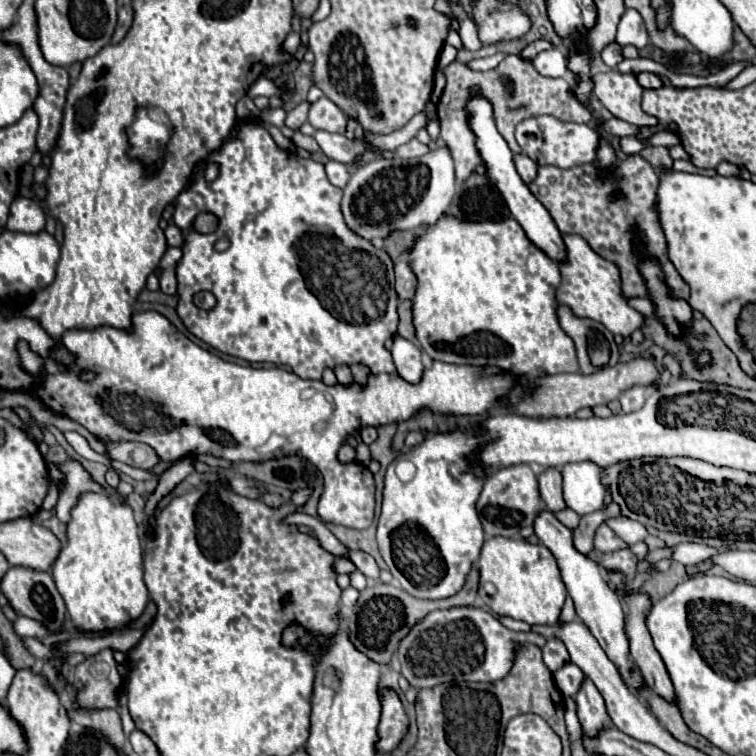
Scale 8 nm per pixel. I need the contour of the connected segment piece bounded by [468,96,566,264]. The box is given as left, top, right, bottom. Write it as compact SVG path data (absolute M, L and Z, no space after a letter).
M474 96L470 98L468 102L468 112L470 112L470 128L476 136L476 146L478 146L478 152L488 168L488 176L490 180L498 186L498 190L502 192L512 216L518 220L518 224L524 228L526 236L542 250L546 252L548 258L552 258L554 262L566 262L566 244L564 244L564 238L560 234L560 230L556 228L550 212L534 198L534 194L528 190L528 186L520 180L516 168L514 168L514 162L512 162L512 150L508 148L506 140L500 136L500 132L496 130L496 124L494 124L494 118L492 118L492 106L488 100L480 98L480 96Z

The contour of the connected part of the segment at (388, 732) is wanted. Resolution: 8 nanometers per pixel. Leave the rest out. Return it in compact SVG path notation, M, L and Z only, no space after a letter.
M380 688L380 702L382 702L382 716L378 724L378 752L392 752L408 732L408 716L402 708L402 702L394 688Z

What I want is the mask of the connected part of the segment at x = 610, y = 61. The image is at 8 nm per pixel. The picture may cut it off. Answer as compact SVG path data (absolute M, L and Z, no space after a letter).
M616 42L608 44L608 46L602 50L600 56L602 56L602 60L606 62L606 66L616 66L618 62L624 60L624 56L622 56L622 46L616 44Z

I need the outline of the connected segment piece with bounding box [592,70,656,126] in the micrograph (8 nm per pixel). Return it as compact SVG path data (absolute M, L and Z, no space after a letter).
M608 70L604 74L592 76L592 82L594 82L592 94L596 96L596 100L602 102L602 106L606 106L612 112L612 116L636 126L656 124L656 120L650 118L640 106L644 90L634 74Z

